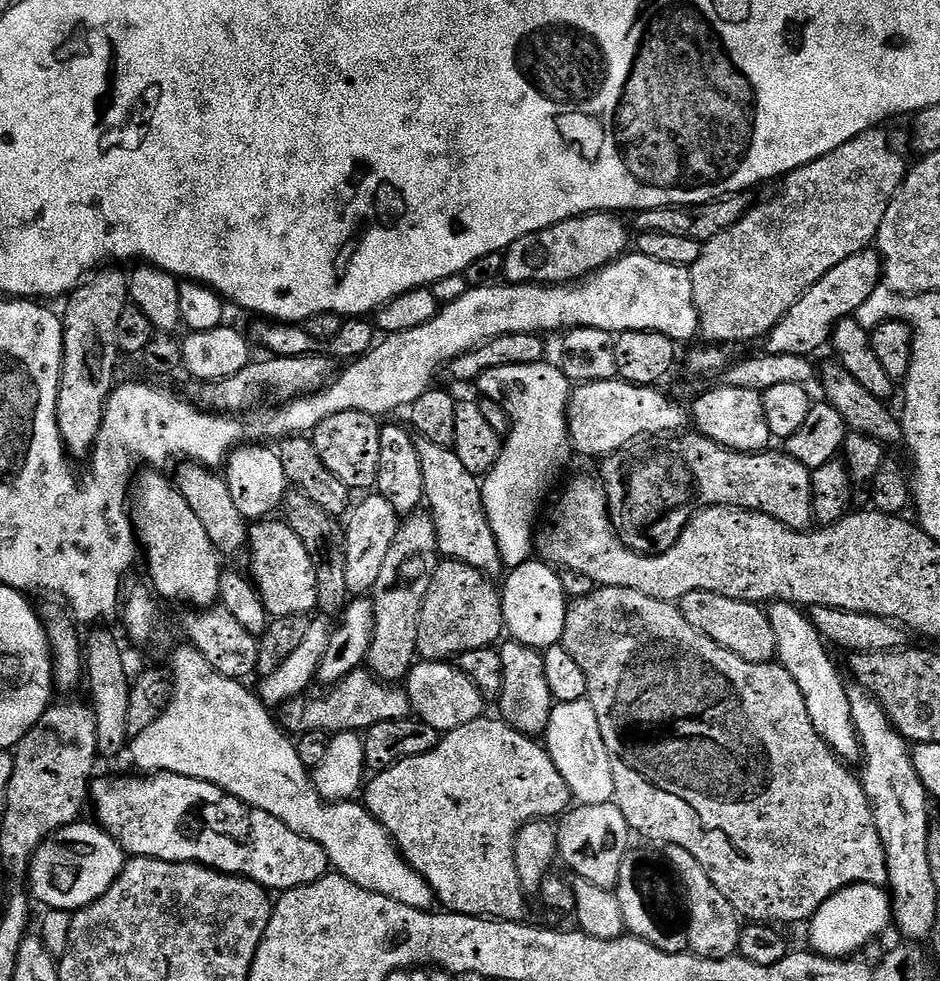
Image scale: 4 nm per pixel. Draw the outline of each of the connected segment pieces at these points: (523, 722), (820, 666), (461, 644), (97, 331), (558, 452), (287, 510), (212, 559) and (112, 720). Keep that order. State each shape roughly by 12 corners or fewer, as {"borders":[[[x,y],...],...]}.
{"borders":[[[501,643],[499,715],[533,738],[554,701],[539,651]],[[772,602],[778,663],[839,759],[859,761],[849,687],[797,605]],[[437,563],[418,618],[420,660],[493,647],[501,589]],[[119,267],[67,297],[56,422],[69,457],[100,439],[122,360]],[[555,363],[478,381],[510,421],[483,477],[503,567],[533,559],[536,511],[568,464]],[[295,490],[282,516],[302,538],[317,609],[339,617],[350,599],[344,528]],[[142,472],[130,511],[161,601],[207,610],[222,557],[175,483]],[[112,632],[82,644],[96,750],[127,749],[130,675]]]}

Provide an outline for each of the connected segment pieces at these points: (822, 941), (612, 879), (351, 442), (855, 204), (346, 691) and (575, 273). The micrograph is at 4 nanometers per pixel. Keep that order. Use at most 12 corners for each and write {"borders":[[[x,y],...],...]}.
{"borders":[[[851,884],[808,928],[818,956],[852,958],[893,923],[890,896]],[[622,810],[559,817],[558,853],[579,879],[615,889],[630,829]],[[358,410],[311,432],[316,457],[350,490],[375,489],[381,421]],[[880,126],[701,247],[707,343],[768,331],[875,241],[910,171]],[[351,672],[288,701],[285,733],[363,733],[413,715],[407,691]],[[585,212],[504,252],[509,284],[571,284],[620,259],[628,228]]]}

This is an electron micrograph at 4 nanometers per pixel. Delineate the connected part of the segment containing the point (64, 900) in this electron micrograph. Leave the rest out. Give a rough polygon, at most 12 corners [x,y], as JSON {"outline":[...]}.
{"outline":[[95,822],[46,837],[26,884],[77,913],[115,882],[120,843]]}

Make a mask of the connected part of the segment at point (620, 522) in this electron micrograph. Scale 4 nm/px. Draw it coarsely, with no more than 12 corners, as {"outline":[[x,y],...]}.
{"outline":[[644,438],[603,457],[612,527],[665,552],[704,508],[813,527],[783,451]]}

